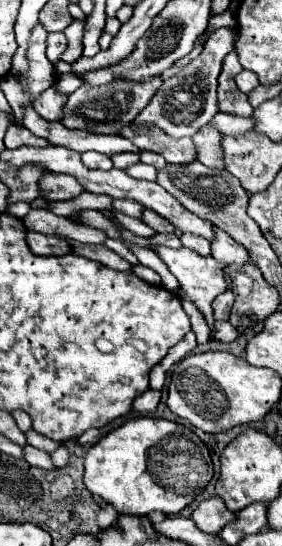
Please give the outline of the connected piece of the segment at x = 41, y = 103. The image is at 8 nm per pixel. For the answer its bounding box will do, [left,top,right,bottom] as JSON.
[32,86,68,120]

